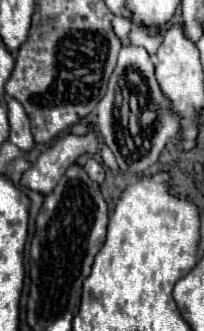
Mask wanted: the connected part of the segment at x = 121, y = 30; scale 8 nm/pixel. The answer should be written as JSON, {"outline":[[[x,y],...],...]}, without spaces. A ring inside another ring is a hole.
{"outline":[[[114,17],[114,19],[112,19],[112,27],[114,27],[116,37],[122,41],[122,45],[130,45],[128,33],[130,33],[130,29],[132,29],[132,23],[130,23],[126,17]]]}

